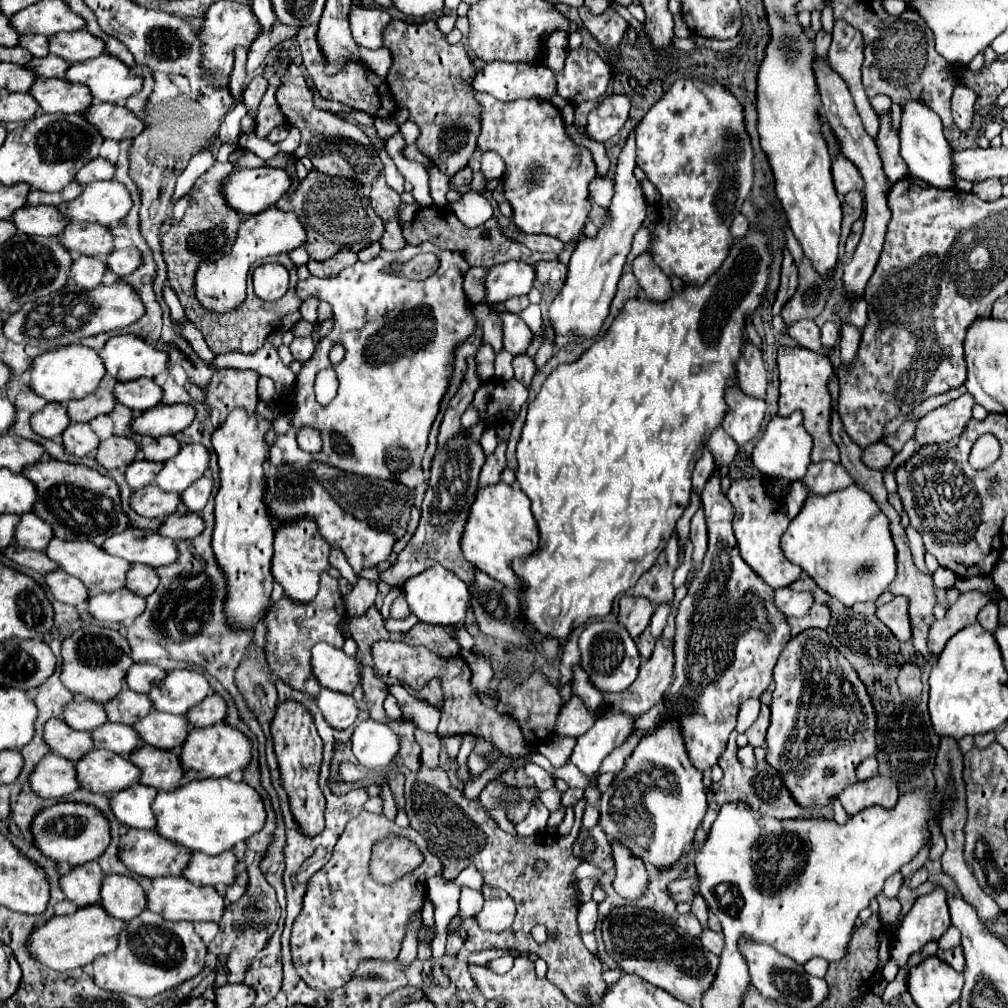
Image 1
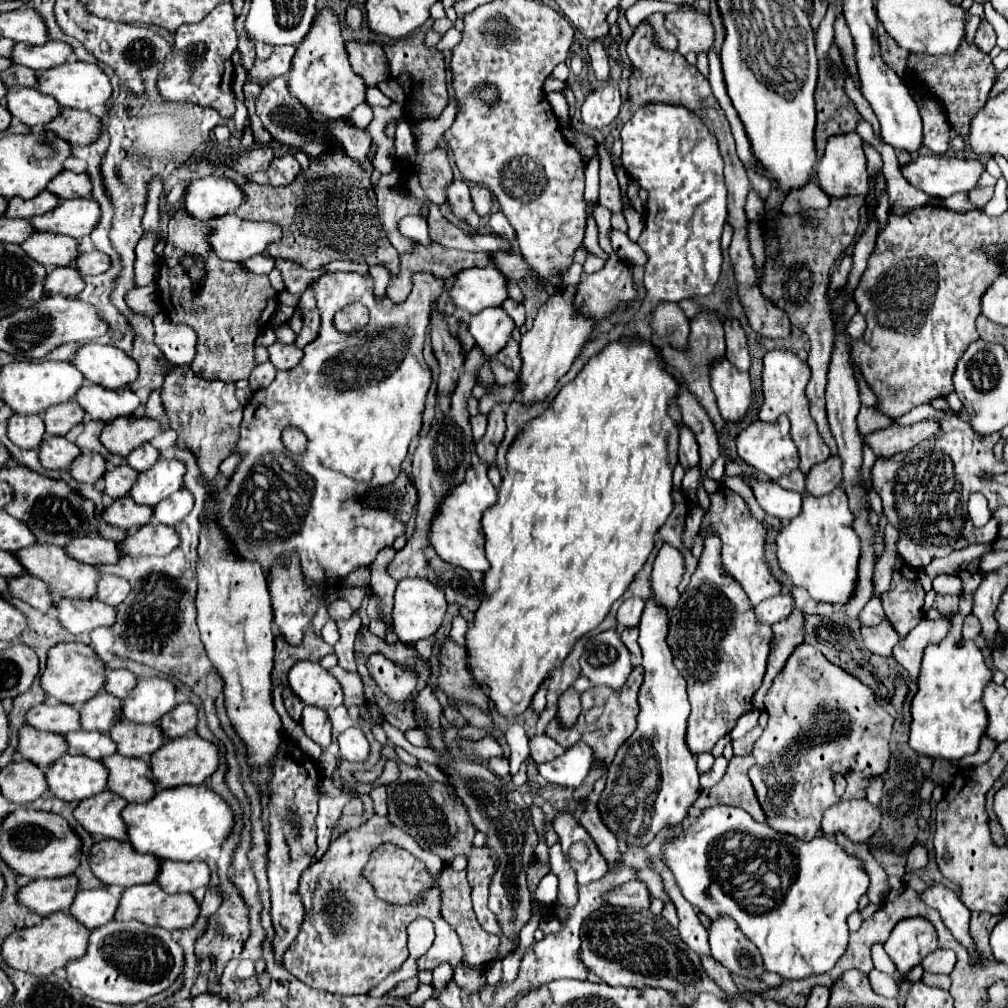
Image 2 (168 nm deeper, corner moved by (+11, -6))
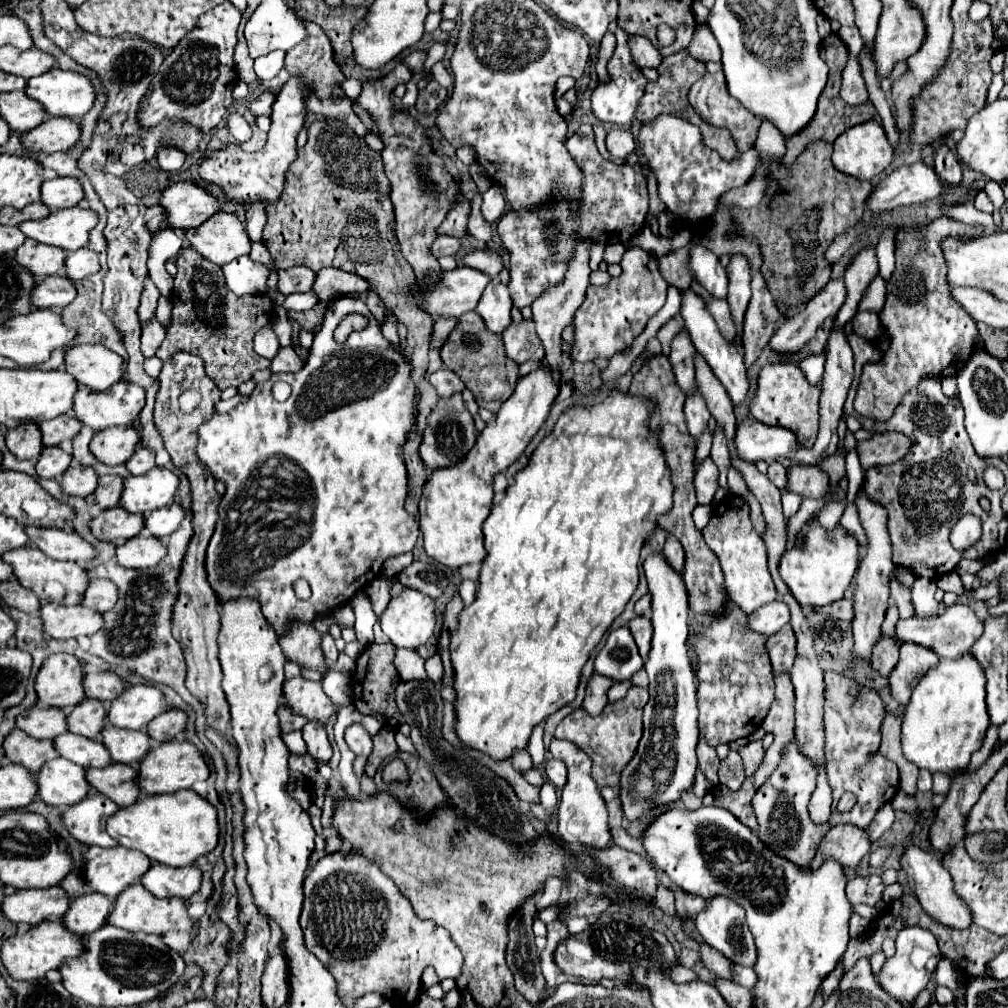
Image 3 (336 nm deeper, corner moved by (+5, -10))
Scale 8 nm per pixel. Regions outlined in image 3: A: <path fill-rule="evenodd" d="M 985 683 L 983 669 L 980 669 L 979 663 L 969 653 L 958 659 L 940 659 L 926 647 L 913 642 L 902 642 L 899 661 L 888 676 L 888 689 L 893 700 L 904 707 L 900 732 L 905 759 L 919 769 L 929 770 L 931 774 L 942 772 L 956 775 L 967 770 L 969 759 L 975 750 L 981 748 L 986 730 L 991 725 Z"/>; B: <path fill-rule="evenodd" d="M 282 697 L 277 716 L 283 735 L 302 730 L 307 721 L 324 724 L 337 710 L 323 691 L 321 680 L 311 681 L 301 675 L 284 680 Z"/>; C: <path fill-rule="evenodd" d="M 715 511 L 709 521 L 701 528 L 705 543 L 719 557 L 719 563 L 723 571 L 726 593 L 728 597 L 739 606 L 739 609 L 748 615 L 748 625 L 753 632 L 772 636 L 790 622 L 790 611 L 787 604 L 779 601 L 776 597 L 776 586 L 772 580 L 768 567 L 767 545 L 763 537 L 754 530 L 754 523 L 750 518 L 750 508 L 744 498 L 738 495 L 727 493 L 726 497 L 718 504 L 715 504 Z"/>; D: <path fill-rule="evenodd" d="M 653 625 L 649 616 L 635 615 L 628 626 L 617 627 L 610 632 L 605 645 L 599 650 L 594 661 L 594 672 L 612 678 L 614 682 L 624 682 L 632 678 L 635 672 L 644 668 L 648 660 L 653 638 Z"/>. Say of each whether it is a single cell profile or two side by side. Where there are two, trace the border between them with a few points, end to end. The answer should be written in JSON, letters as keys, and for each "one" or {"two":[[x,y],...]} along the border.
{"A":{"two":[[940,659],[916,684],[905,707]]},"B":{"two":[[282,701],[292,713],[308,720]]},"C":{"two":[[777,598],[760,605],[748,615]]},"D":{"two":[[628,626],[638,653],[645,661]]}}

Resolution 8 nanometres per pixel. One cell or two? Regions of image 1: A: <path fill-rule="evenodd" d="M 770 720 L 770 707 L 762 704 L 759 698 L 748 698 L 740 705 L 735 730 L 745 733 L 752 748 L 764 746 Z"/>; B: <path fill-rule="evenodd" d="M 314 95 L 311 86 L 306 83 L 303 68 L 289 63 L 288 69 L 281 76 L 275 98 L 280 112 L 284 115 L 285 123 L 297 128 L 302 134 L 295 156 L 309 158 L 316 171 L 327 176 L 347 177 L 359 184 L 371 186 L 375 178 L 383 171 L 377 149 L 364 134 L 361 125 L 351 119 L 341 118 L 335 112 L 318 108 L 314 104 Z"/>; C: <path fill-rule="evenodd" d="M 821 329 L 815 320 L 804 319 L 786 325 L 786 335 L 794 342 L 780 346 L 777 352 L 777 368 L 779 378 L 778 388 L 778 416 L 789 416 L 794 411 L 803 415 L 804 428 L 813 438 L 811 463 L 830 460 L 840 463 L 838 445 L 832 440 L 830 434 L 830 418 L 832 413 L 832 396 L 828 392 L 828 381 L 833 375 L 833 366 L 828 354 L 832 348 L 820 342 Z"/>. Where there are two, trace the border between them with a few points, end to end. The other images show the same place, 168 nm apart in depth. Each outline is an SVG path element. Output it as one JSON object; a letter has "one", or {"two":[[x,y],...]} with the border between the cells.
{"A":{"two":[[761,703],[756,719],[745,732]]},"B":"one","C":{"two":[[793,343],[810,349],[827,354]]}}

